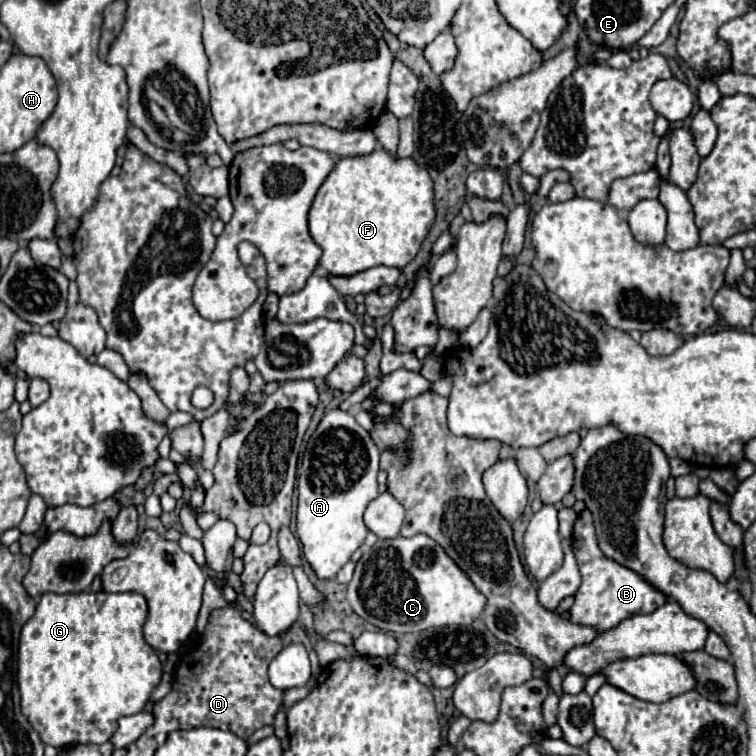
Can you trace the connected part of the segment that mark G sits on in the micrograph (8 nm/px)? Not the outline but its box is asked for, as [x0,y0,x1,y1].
[17,591,161,749]

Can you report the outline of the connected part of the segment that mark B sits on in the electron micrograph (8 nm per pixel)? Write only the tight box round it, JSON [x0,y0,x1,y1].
[569,509,667,631]

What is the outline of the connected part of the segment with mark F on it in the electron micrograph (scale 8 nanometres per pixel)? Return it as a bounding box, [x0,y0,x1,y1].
[309,149,435,277]

